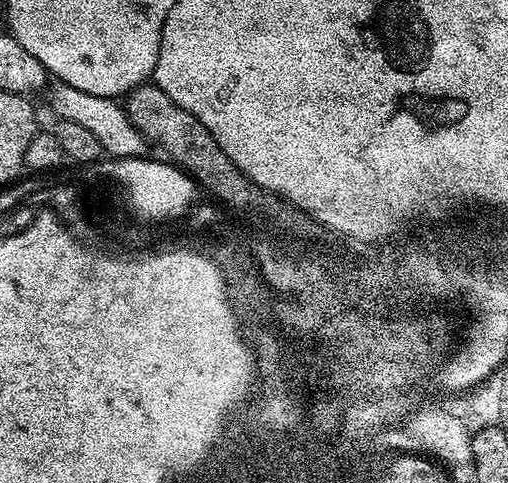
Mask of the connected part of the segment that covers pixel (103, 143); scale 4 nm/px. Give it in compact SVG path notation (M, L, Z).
M53 80L47 86L48 101L59 120L78 123L78 127L86 127L94 139L98 139L101 150L109 153L109 158L143 157L150 149L147 138L136 129L134 123L122 108L119 100L102 95L90 95L86 91L78 91L78 87L70 87L64 81Z

